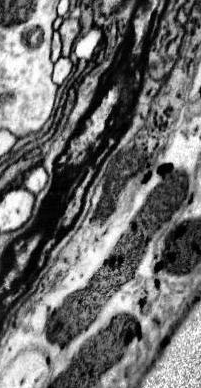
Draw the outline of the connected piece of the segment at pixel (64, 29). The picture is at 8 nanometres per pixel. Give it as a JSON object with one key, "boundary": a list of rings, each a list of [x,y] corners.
{"boundary":[[[65,18],[65,20],[63,20],[63,24],[61,24],[61,28],[59,28],[59,34],[61,34],[61,42],[63,42],[63,52],[61,52],[61,54],[63,54],[65,58],[69,56],[71,46],[73,46],[75,38],[79,36],[79,30],[81,30],[79,20],[75,20],[75,18]]]}

